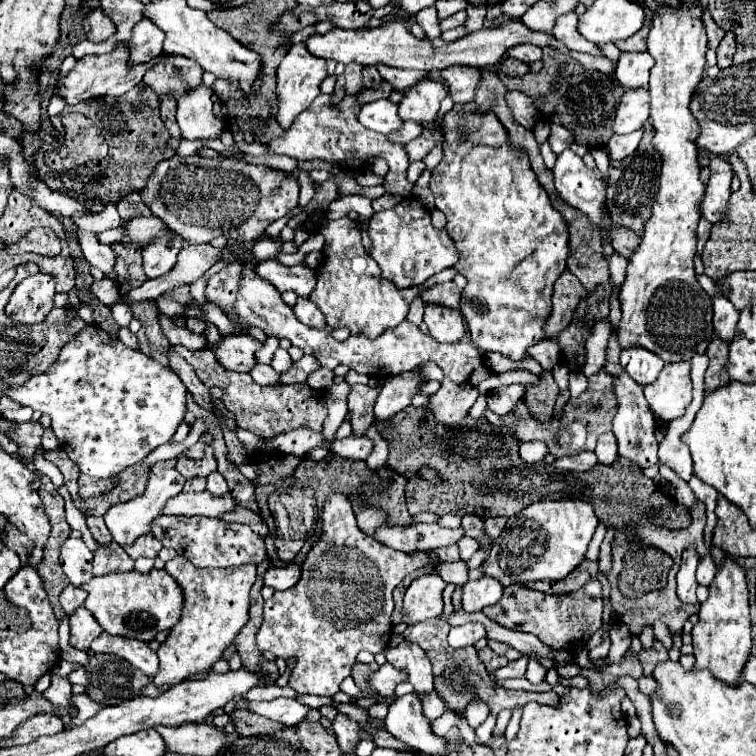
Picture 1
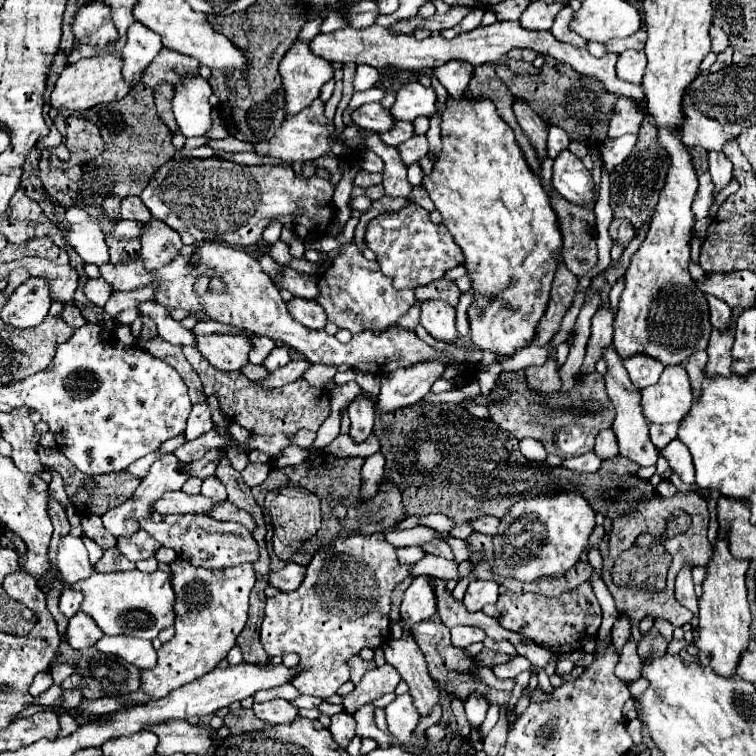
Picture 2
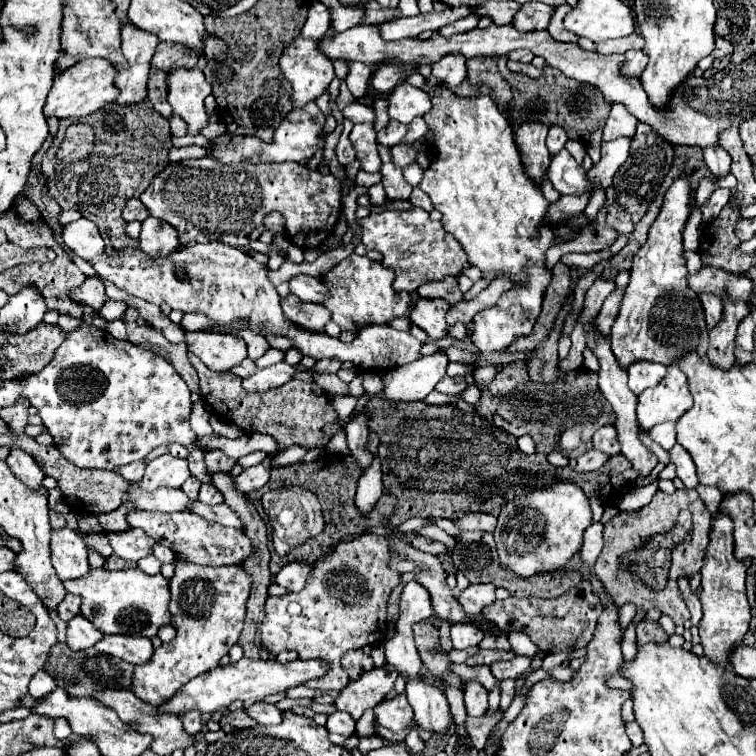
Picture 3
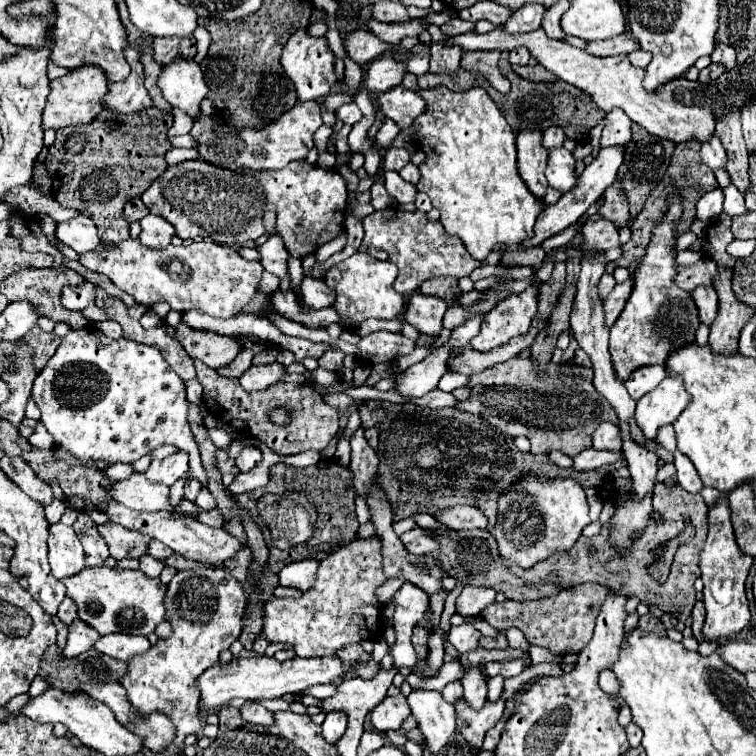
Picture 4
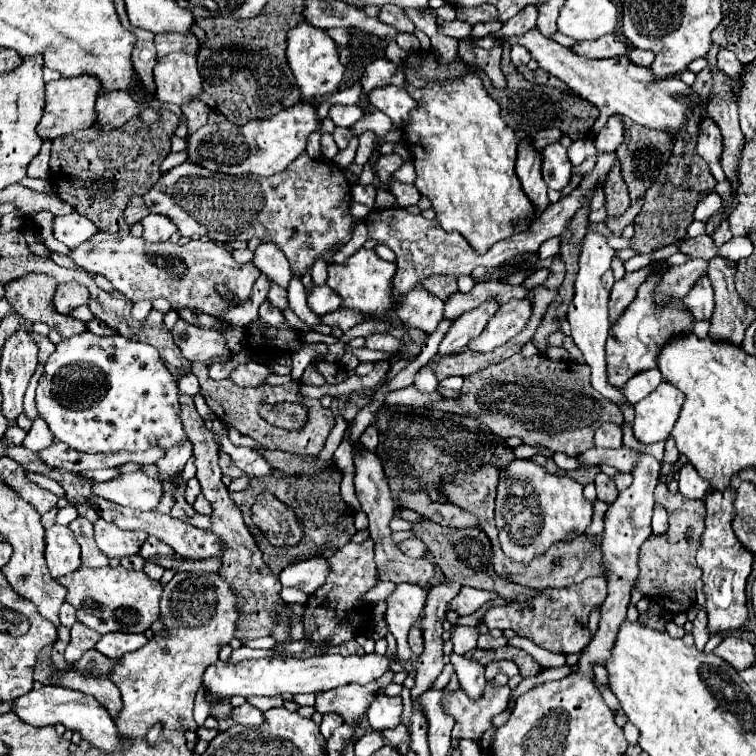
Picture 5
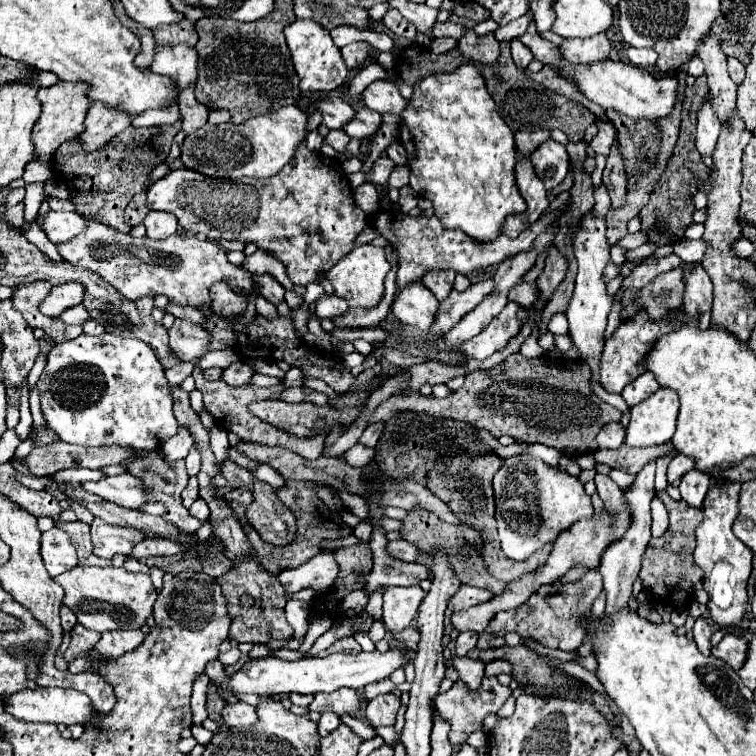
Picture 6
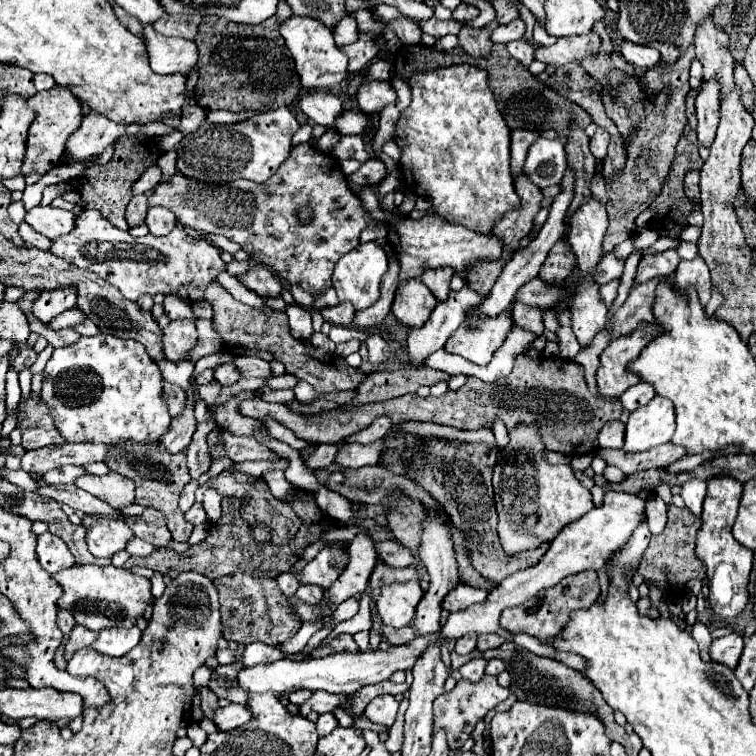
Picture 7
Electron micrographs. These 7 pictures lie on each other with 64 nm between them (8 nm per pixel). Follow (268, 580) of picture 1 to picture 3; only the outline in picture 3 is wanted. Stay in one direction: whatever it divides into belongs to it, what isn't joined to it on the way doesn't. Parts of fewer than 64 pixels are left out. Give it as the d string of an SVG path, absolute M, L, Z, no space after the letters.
M292 562L292 564L286 564L274 576L274 582L288 588L290 592L298 592L304 588L310 570L312 570L312 564L308 564L308 562Z

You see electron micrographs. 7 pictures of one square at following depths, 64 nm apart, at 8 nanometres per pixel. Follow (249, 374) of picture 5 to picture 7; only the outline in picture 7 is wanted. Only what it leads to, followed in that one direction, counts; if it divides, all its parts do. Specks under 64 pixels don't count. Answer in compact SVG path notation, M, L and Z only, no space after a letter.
M226 362L226 364L220 364L216 370L214 370L214 380L222 386L232 386L236 380L240 378L240 372L234 368L232 362Z

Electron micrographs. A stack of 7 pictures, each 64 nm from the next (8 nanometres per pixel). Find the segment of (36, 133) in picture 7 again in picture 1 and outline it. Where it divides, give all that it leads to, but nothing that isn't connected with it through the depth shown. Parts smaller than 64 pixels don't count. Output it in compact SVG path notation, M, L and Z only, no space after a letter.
M122 44L122 46L116 46L114 52L110 54L102 54L102 56L84 56L76 62L76 66L58 82L58 90L56 94L60 98L64 98L66 104L78 104L78 102L86 102L86 100L92 100L92 98L104 98L104 96L122 96L124 92L132 90L134 86L138 86L142 82L142 76L144 72L154 66L154 62L158 62L162 56L154 58L152 62L148 64L140 64L140 66L134 66L130 68L126 62L128 62L128 48Z

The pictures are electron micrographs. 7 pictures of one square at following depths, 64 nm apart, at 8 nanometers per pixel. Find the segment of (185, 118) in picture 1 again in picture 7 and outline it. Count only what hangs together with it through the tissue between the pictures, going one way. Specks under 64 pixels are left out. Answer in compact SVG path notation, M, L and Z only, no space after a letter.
M144 26L142 40L146 42L150 68L156 74L190 74L192 66L198 62L196 44L186 38L170 38L158 34L154 26Z

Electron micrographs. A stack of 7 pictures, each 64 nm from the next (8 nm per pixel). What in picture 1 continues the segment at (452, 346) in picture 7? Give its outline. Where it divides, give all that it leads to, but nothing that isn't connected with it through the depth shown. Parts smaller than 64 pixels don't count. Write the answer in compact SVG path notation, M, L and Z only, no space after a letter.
M474 102L466 104L466 106L458 106L454 104L454 108L444 114L442 120L442 130L444 130L444 158L442 162L432 170L432 178L430 178L430 190L434 194L436 200L436 208L440 212L444 212L446 216L446 230L450 234L450 238L454 240L460 260L456 264L456 268L460 270L460 274L468 280L464 292L462 292L462 300L460 300L460 310L464 314L464 318L468 320L468 330L472 336L472 342L484 350L484 352L500 352L504 356L510 356L512 360L522 360L526 356L526 348L544 340L544 324L550 316L552 310L552 286L556 282L556 278L566 270L566 258L568 258L568 226L564 222L564 218L560 216L558 210L552 208L550 198L546 194L546 190L542 190L540 182L534 178L528 158L522 154L522 150L514 150L514 146L510 146L510 140L506 136L506 128L502 126L502 122L496 118L496 114L492 110L488 112L480 112Z

